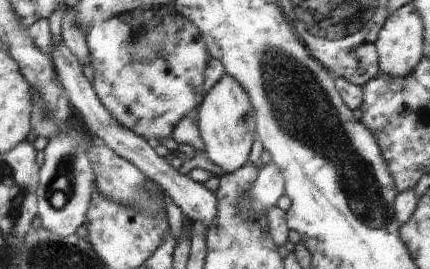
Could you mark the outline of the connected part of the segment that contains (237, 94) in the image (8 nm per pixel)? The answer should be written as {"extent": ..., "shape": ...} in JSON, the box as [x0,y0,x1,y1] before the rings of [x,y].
{"extent":[199,75,255,173],"shape":[[[224,75],[210,89],[200,105],[199,130],[203,138],[204,155],[215,165],[231,173],[247,163],[251,145],[255,141],[255,114],[246,89],[231,76]]]}

